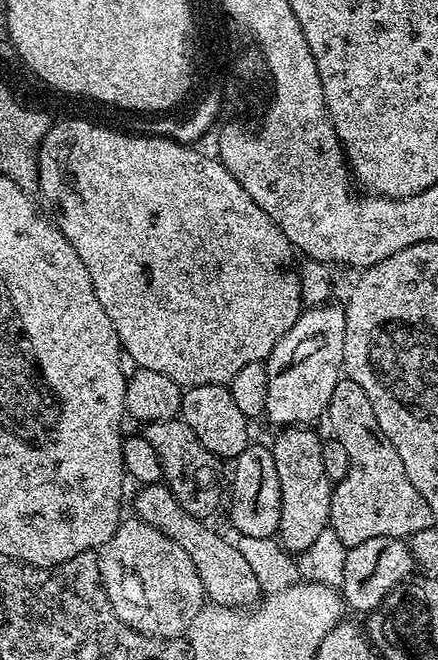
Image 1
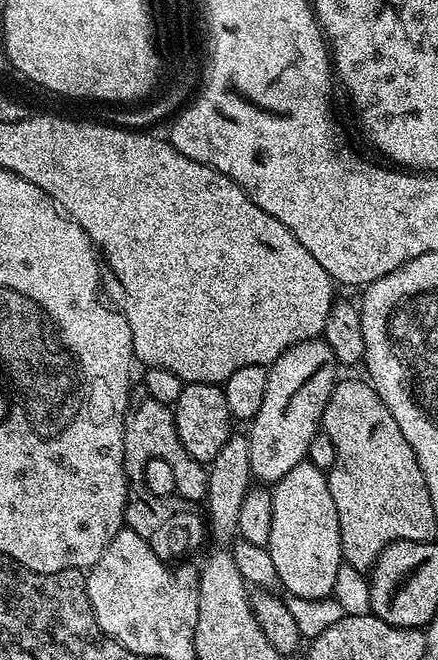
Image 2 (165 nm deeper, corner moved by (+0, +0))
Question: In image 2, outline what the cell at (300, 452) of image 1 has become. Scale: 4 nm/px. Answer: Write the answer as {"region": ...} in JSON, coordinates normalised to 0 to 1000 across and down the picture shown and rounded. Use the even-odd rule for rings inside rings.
{"region":[[[708,702],[683,703],[630,729],[619,748],[621,783],[607,829],[626,848],[637,883],[658,903],[751,908],[760,902],[781,844],[772,773],[763,773],[763,755],[753,755],[744,717]]]}

